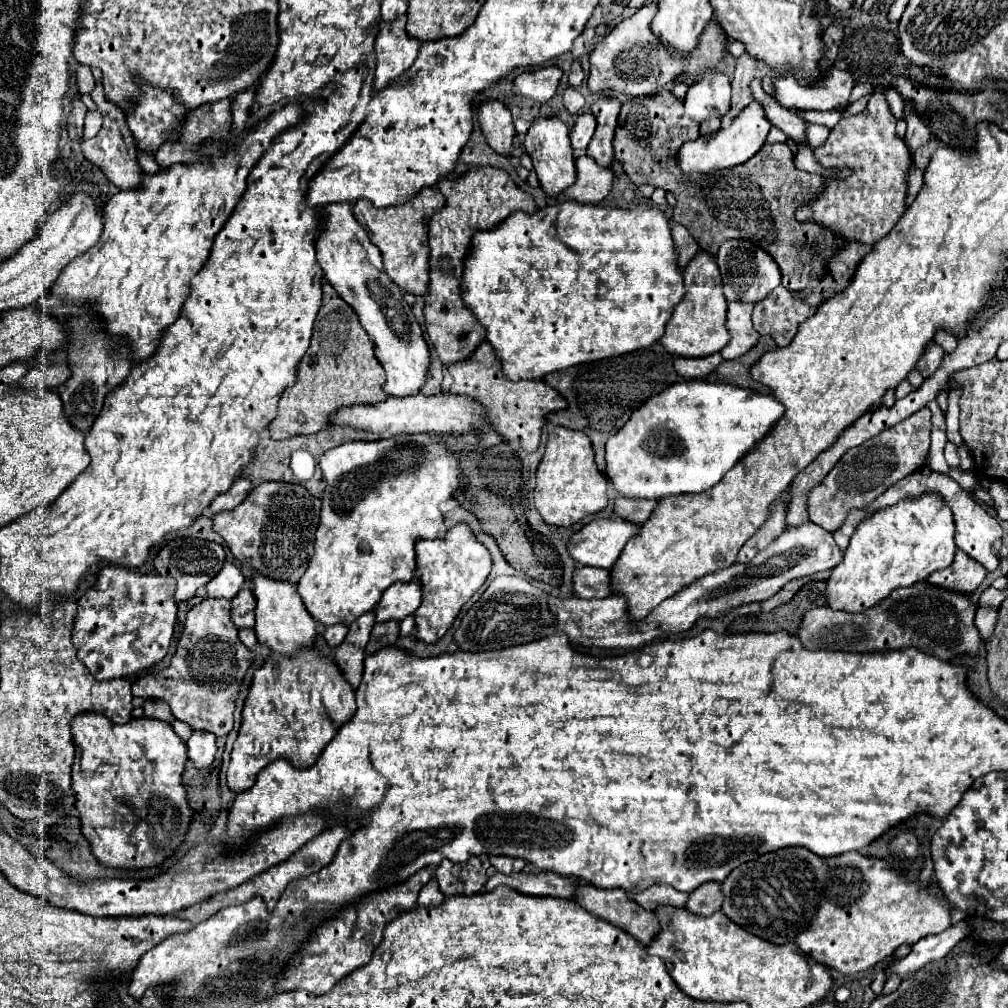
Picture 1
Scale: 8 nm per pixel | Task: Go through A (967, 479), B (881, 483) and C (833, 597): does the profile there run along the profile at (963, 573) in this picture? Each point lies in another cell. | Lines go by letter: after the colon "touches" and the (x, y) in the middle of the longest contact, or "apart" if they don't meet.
A: apart
B: apart
C: touches (944, 567)

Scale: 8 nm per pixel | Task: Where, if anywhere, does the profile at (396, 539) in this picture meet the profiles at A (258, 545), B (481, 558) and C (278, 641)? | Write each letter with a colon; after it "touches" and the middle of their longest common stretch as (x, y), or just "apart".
A: touches (313, 542)
B: touches (416, 553)
C: touches (303, 603)

